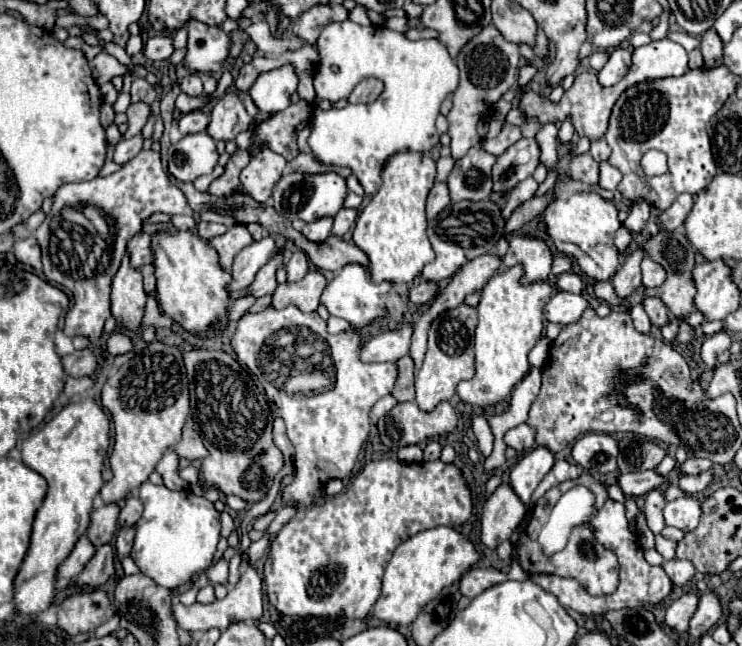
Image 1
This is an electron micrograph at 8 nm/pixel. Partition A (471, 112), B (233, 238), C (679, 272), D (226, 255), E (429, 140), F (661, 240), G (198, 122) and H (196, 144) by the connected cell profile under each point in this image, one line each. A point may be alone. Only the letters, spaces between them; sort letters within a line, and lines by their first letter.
A
B D
C F
E
G
H

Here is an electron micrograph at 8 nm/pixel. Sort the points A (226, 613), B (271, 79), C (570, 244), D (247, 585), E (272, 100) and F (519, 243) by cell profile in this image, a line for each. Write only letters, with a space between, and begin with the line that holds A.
A D
B E
C
F

